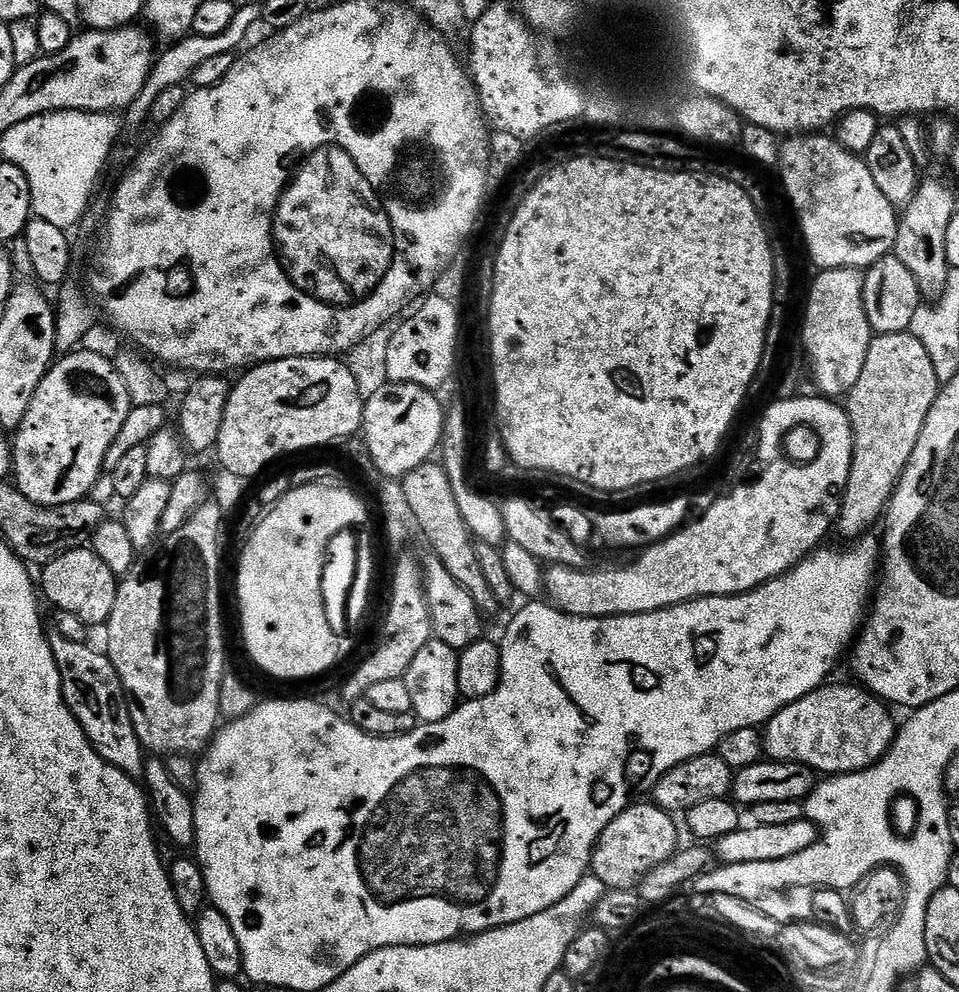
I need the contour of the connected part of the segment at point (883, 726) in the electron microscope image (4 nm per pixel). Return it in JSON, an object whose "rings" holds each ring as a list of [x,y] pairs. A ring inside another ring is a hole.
{"rings":[[[828,687],[806,694],[768,721],[762,732],[762,748],[771,759],[792,760],[820,774],[841,774],[871,768],[887,754],[898,731],[889,709],[863,687]]]}

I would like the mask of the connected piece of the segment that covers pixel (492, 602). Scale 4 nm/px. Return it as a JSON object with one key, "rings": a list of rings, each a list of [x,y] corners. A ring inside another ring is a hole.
{"rings":[[[423,466],[415,472],[409,473],[400,484],[412,507],[412,512],[415,513],[420,527],[422,527],[425,543],[450,576],[458,581],[474,598],[476,609],[483,617],[487,618],[487,616],[494,616],[498,612],[501,613],[500,600],[492,592],[492,588],[482,574],[480,563],[476,559],[475,543],[465,522],[463,522],[460,510],[458,510],[449,478],[440,466],[430,467]]]}

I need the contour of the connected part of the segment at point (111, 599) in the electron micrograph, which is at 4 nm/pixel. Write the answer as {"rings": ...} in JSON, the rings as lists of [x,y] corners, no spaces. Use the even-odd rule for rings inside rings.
{"rings":[[[84,546],[73,548],[71,551],[61,553],[55,560],[49,560],[43,565],[42,572],[44,572],[43,599],[45,596],[56,610],[76,615],[87,626],[107,625],[114,610],[118,576],[111,572],[110,566],[97,552]]]}

